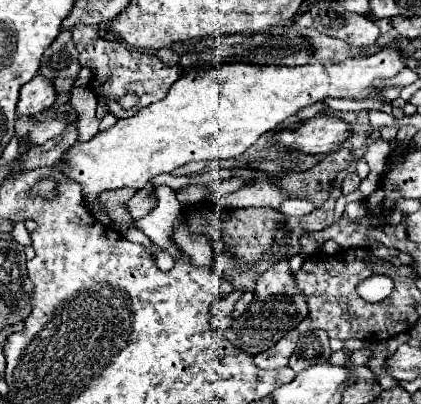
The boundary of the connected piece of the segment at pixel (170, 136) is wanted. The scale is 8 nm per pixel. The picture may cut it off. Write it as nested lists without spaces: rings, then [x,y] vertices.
[[[395,39],[391,45],[387,45],[383,51],[375,55],[347,59],[337,65],[327,63],[327,65],[303,65],[303,67],[251,67],[249,63],[247,65],[229,63],[217,69],[213,67],[187,69],[185,75],[181,75],[171,85],[163,101],[149,105],[145,109],[139,109],[133,117],[119,119],[113,127],[99,131],[95,137],[91,137],[85,143],[77,141],[61,157],[61,163],[67,163],[67,165],[55,165],[55,169],[69,181],[79,183],[85,203],[95,205],[99,203],[99,195],[103,191],[115,191],[123,187],[143,189],[155,175],[171,173],[173,169],[189,161],[235,159],[241,153],[245,153],[251,145],[255,145],[261,135],[269,133],[285,119],[297,115],[297,111],[307,105],[313,105],[325,97],[361,99],[365,95],[379,93],[377,89],[371,87],[371,83],[375,79],[395,77],[403,69],[403,59],[399,59],[399,51],[395,51],[395,47],[399,47],[399,41],[403,39]]]

